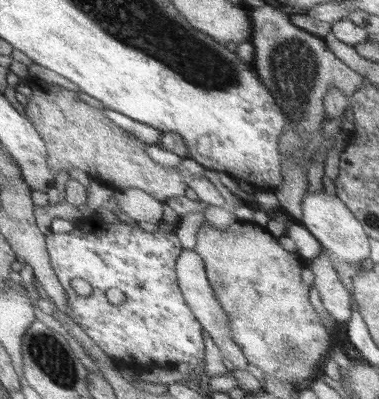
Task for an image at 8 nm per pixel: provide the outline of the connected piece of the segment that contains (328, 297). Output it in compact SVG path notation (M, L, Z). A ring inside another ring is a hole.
M320 255L308 265L315 273L314 285L320 292L324 307L337 322L348 323L352 317L354 302L352 287L343 285L343 282L339 280L335 264L331 264L326 255Z

